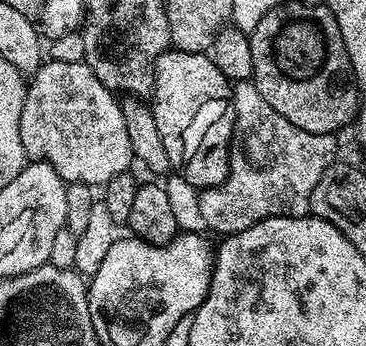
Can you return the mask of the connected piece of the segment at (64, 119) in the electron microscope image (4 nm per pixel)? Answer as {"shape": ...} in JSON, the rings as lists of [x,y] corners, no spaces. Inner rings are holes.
{"shape":[[[41,61],[36,73],[31,75],[24,92],[20,135],[25,155],[34,162],[49,162],[65,184],[84,183],[91,188],[103,187],[114,176],[125,173],[133,165],[130,135],[126,133],[126,120],[117,95],[107,90],[83,61],[60,63]]]}

